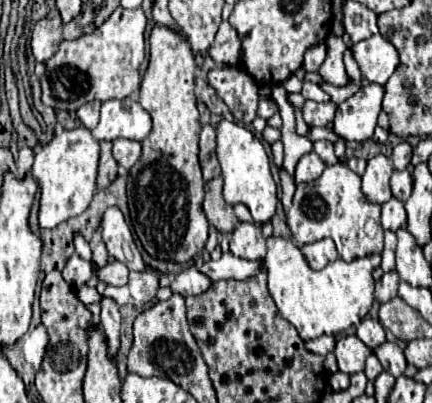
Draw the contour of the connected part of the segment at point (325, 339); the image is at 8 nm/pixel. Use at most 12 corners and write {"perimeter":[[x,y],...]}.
{"perimeter":[[319,336],[307,340],[305,348],[309,352],[325,356],[333,352],[335,338]]}

